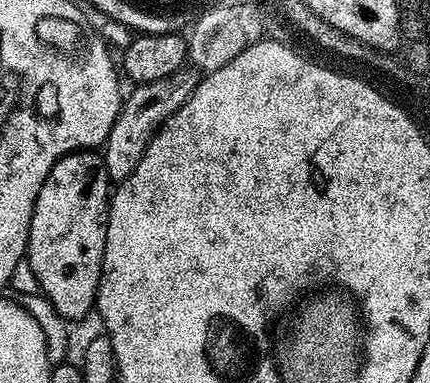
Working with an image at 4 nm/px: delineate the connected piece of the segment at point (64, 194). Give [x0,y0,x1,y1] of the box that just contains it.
[27,152,111,318]

